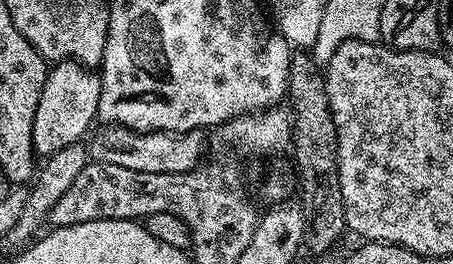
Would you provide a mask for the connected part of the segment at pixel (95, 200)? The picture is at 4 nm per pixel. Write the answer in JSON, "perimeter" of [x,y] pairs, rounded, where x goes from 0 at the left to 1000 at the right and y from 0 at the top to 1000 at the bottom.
{"perimeter":[[[205,606],[190,633],[181,633],[181,652],[172,659],[172,678],[163,678],[163,697],[148,716],[146,739],[137,739],[137,754],[128,754],[128,769],[119,769],[119,784],[106,818],[106,837],[117,856],[130,860],[135,852],[199,845],[201,837],[232,837],[234,830],[296,837],[322,830],[331,814],[371,807],[393,769],[393,746],[397,746],[393,739],[393,701],[406,678],[411,678],[411,655],[287,648],[287,633],[260,633],[252,617],[225,617],[223,610]]]}

